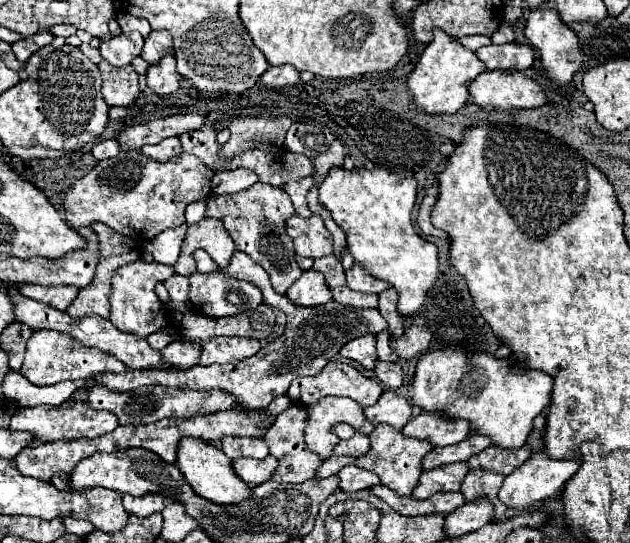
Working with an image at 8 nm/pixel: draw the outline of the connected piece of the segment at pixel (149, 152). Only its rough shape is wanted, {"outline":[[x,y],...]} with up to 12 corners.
{"outline":[[167,138],[155,146],[141,152],[157,162],[179,156],[183,148],[179,138]]}

